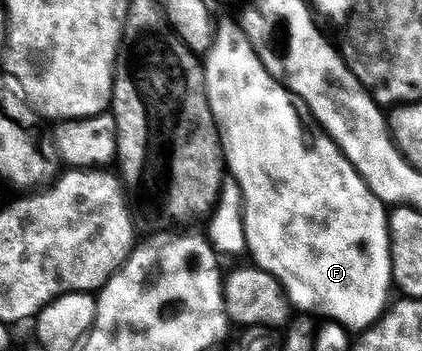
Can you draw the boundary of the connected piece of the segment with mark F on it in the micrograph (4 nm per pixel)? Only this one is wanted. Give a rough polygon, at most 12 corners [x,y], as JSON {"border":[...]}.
{"border":[[218,21],[205,91],[245,245],[349,332],[394,289],[386,203]]}

